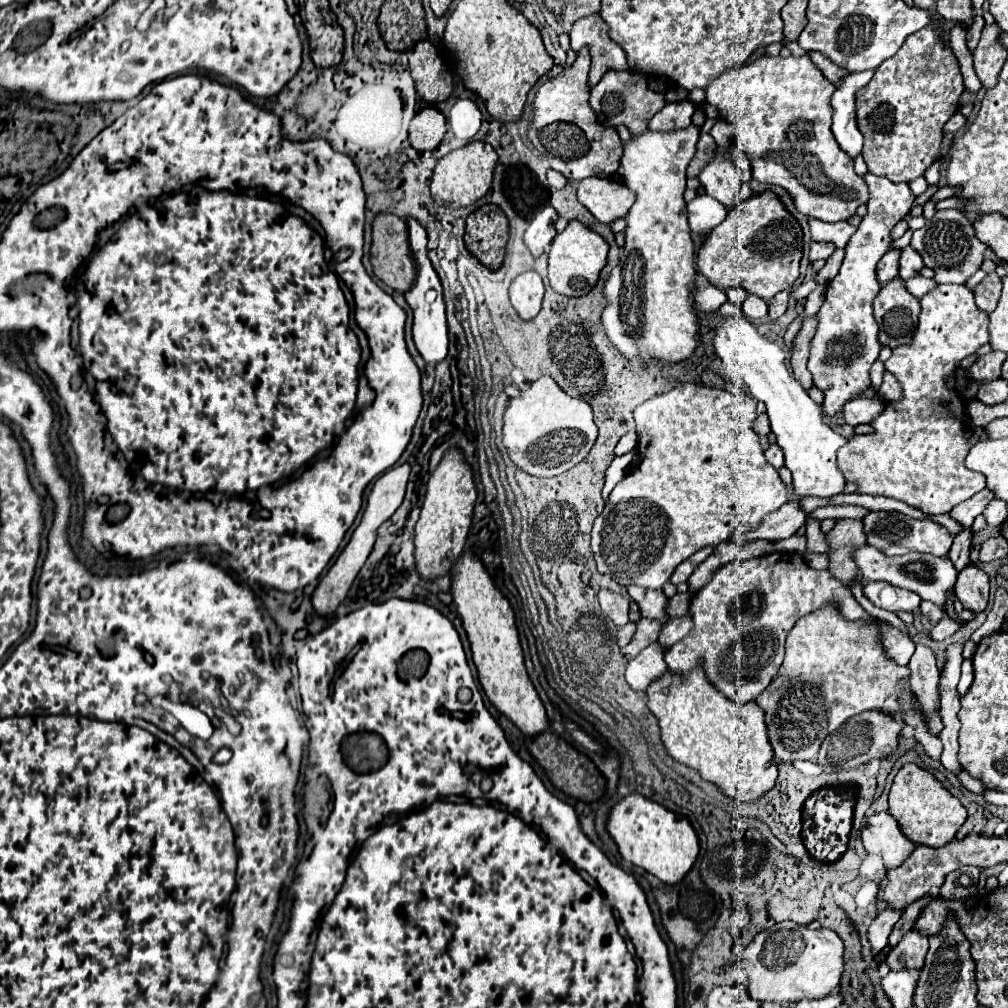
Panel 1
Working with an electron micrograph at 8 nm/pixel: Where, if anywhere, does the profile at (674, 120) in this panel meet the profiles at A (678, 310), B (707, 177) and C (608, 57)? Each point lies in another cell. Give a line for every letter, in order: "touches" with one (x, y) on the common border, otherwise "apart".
A: touches (670, 129)
B: apart
C: apart

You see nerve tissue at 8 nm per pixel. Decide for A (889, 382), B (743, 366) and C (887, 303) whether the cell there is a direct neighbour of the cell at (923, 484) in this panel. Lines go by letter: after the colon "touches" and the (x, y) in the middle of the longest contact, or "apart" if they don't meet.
A: touches (900, 387)
B: touches (838, 461)
C: touches (915, 330)

